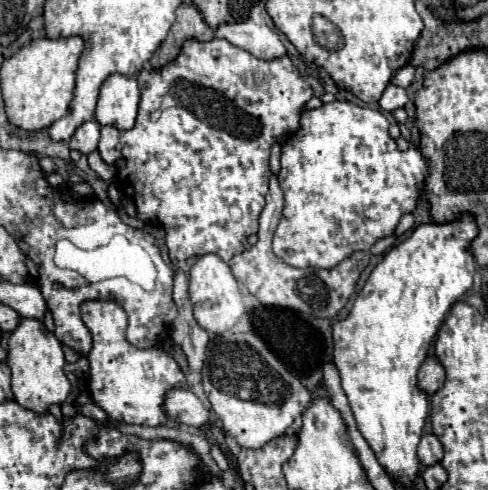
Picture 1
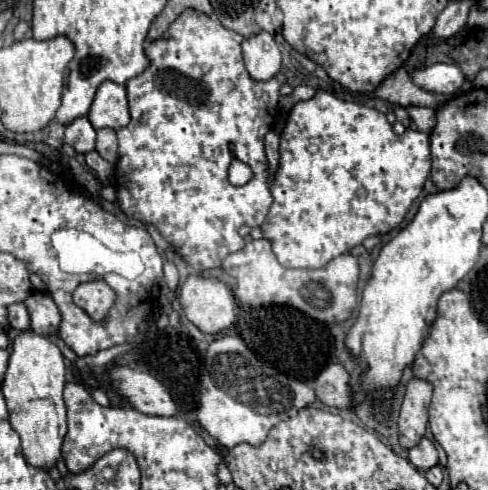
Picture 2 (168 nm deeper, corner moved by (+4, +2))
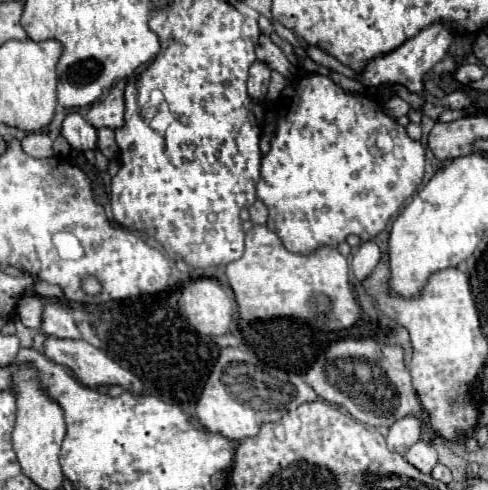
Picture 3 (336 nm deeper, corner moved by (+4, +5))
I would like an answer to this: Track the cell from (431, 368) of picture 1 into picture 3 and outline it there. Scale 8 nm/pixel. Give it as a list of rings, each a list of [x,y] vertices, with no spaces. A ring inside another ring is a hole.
[[[404,416],[396,420],[388,434],[388,448],[398,454],[406,454],[412,444],[422,436],[422,420],[418,416]]]

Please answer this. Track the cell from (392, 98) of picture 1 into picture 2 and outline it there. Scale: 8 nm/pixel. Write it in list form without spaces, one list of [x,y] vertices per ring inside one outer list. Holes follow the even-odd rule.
[[[408,107],[406,109],[412,117],[412,121],[418,125],[418,129],[422,133],[430,133],[436,125],[436,111],[428,109],[428,107]]]

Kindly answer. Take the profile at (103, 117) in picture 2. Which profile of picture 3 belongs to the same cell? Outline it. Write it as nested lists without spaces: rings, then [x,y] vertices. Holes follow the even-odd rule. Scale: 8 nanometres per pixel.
[[[118,86],[110,88],[100,102],[90,106],[86,120],[94,128],[120,128],[124,124],[124,92]]]

